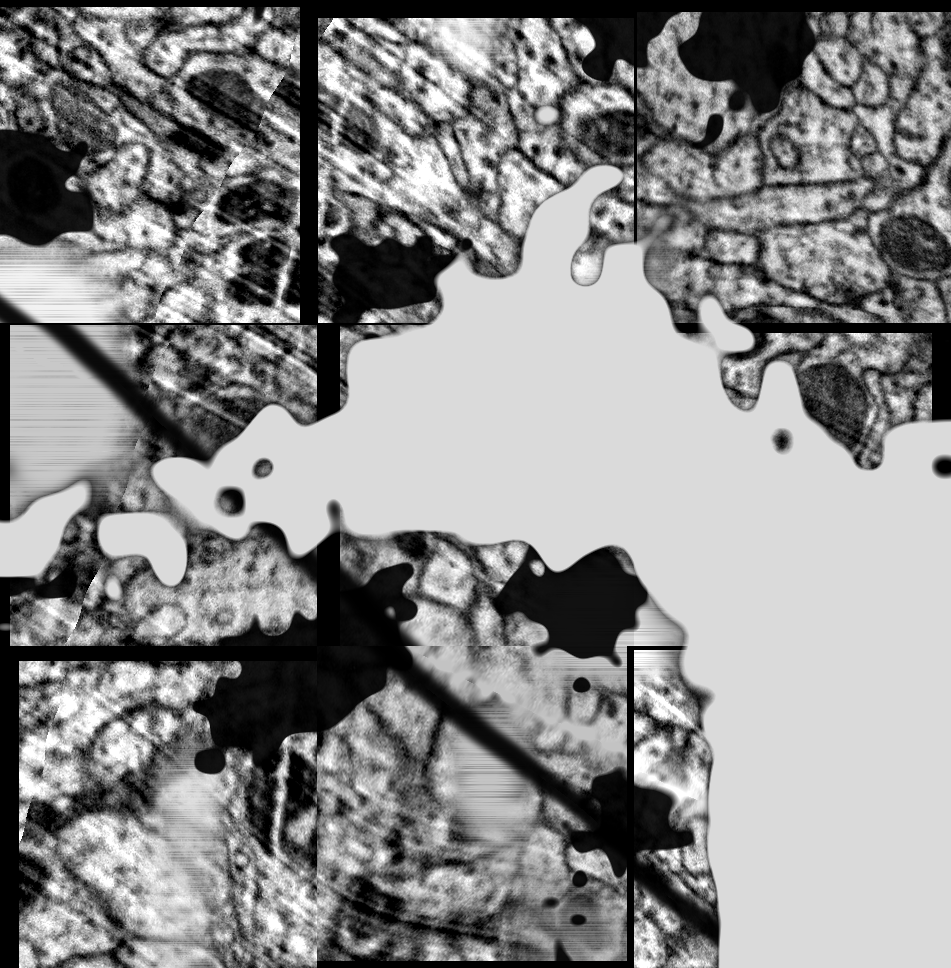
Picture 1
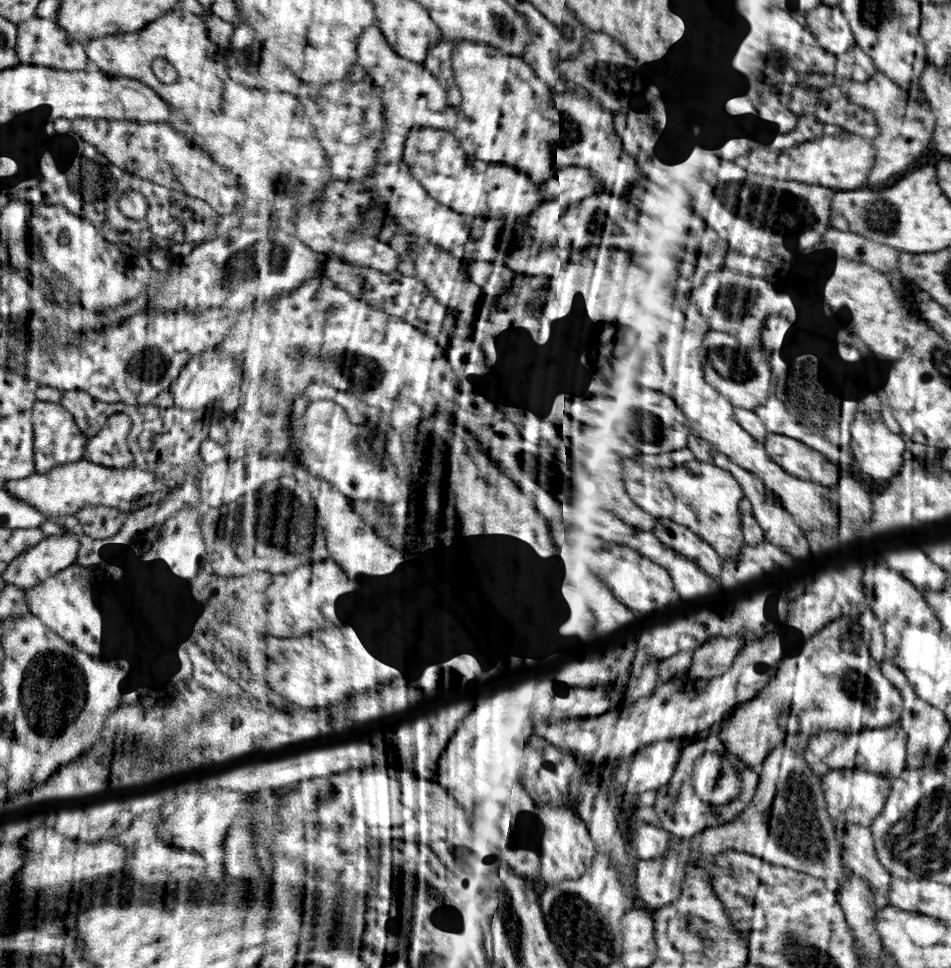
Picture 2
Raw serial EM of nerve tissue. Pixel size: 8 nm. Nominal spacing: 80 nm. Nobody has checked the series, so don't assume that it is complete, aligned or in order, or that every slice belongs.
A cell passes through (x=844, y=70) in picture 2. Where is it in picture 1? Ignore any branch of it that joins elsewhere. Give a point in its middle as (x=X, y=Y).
(x=872, y=88)

